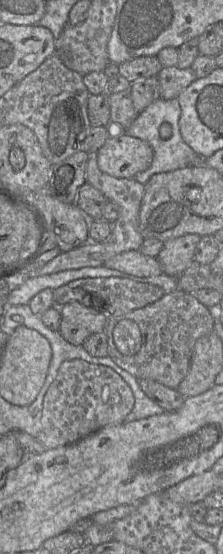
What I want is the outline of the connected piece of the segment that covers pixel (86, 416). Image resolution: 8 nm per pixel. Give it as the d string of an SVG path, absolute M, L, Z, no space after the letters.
M82 359L64 361L44 398L41 417L42 429L37 440L46 449L75 443L105 426L123 423L126 416L132 411L134 403L135 399L131 388L110 367L91 364Z

